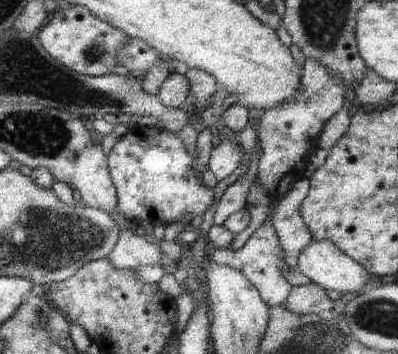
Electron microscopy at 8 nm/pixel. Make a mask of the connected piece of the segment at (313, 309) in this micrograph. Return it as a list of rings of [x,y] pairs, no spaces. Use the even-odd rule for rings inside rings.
[[[311,282],[291,287],[283,306],[292,314],[325,315],[332,309],[333,300],[324,294],[324,289]]]

